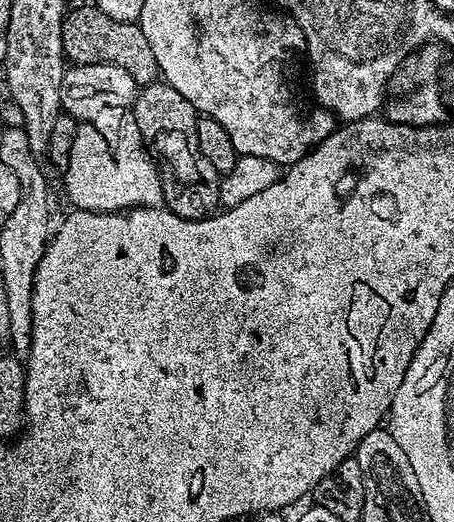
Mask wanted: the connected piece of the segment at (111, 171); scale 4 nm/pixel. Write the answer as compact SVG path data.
M92 124L77 125L74 148L70 148L70 160L63 167L64 190L71 204L78 210L103 210L123 212L137 206L160 206L164 201L160 171L157 163L148 155L149 147L134 124L111 142Z

